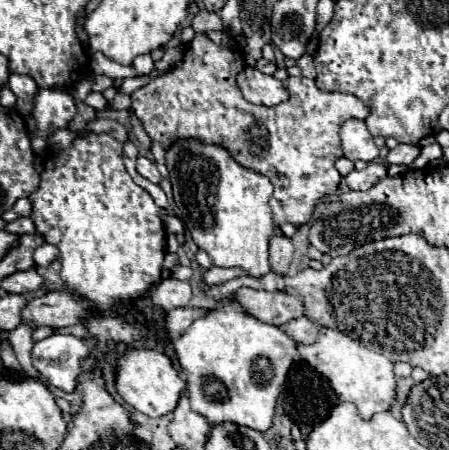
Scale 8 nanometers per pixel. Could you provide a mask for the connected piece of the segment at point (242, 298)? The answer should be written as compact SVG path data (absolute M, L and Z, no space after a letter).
M239 288L233 294L233 300L249 314L255 316L259 322L283 326L293 318L303 316L303 302L287 292L265 292L265 290L251 290Z

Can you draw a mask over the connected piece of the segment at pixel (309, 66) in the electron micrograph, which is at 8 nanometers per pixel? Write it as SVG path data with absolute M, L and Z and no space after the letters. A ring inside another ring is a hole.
M303 54L299 60L297 60L297 66L301 68L301 74L305 76L305 78L315 78L315 64L313 64L313 56L311 54Z

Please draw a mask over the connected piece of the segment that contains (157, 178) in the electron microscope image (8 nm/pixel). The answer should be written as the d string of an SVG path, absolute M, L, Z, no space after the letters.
M139 156L139 158L137 158L137 172L139 172L143 178L147 178L149 182L153 182L153 184L159 184L159 182L161 182L161 174L159 174L159 170L157 170L157 164L155 164L153 160L145 158L145 156Z

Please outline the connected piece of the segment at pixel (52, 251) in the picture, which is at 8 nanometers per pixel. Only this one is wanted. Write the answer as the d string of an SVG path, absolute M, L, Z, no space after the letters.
M41 244L37 250L35 250L35 254L33 254L33 260L35 260L35 264L37 266L47 266L47 264L51 264L55 258L59 256L59 250L53 246L53 244Z

